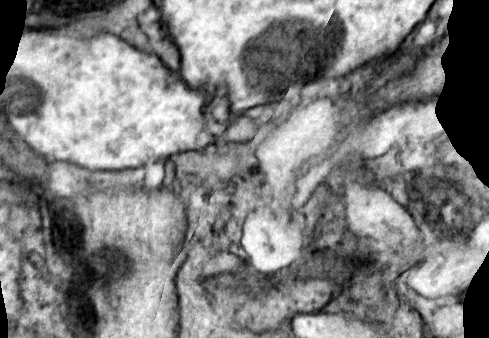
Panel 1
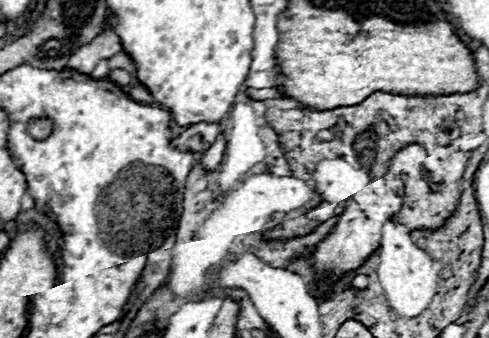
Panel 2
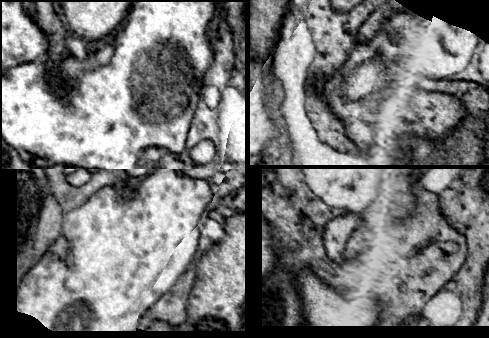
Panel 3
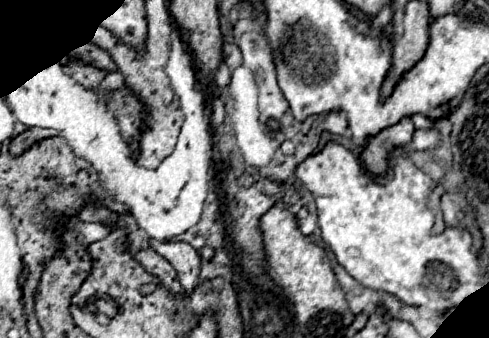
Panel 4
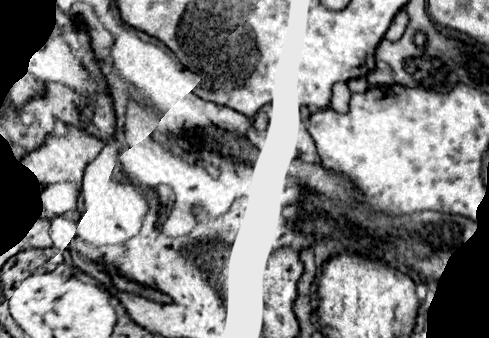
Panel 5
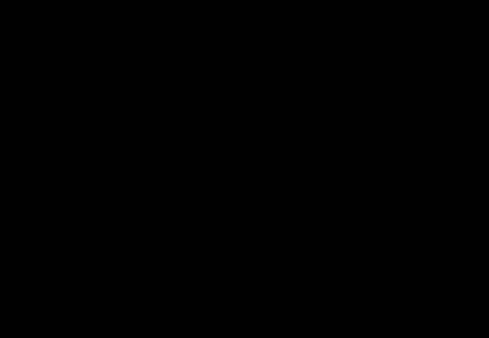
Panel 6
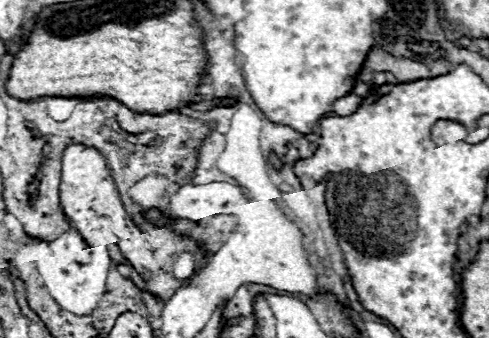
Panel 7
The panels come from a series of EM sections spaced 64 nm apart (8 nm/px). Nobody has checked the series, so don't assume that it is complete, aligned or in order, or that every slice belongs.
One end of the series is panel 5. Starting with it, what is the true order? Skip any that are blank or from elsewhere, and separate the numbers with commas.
5, 7, 2, 1, 3, 4

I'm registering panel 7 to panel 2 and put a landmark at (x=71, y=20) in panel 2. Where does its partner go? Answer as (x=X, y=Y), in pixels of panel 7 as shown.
(x=420, y=29)

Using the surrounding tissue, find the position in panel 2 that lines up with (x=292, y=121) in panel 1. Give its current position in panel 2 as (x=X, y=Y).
(x=217, y=206)

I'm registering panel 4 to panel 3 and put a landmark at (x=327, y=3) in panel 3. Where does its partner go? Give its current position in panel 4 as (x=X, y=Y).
(x=144, y=22)

